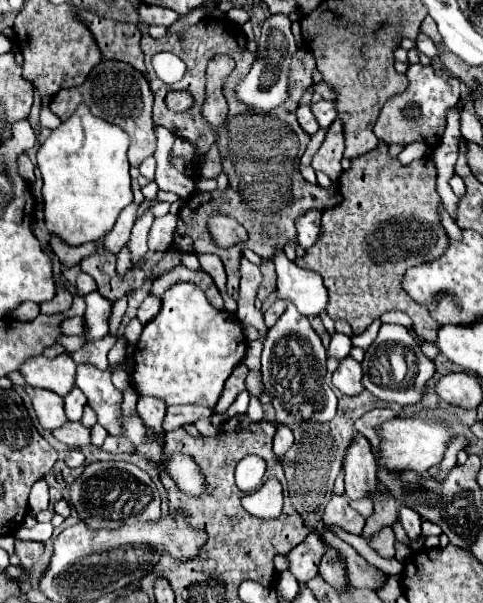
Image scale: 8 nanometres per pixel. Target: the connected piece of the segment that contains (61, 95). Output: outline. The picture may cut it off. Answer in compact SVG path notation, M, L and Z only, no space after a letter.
M103 59L101 63L97 63L97 67L93 67L93 71L89 73L89 77L83 85L61 89L59 93L55 93L49 107L61 121L65 121L77 109L77 103L83 103L83 101L91 107L91 111L97 117L119 125L131 137L131 147L129 147L131 167L139 167L141 161L145 161L149 155L153 155L155 141L157 141L155 133L153 133L153 119L151 119L153 93L149 89L147 79L135 67L121 63L121 61Z

